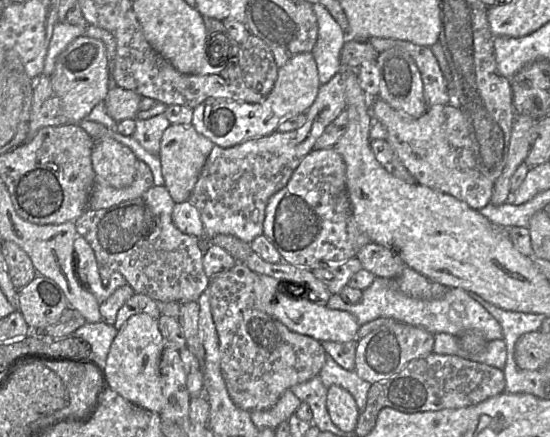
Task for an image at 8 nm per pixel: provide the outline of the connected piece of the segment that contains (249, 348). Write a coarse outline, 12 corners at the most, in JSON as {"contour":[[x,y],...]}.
{"contour":[[238,262],[210,280],[232,402],[273,407],[319,375],[320,341],[256,307]]}

